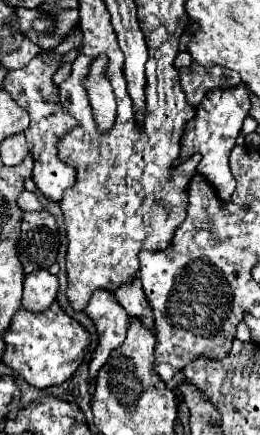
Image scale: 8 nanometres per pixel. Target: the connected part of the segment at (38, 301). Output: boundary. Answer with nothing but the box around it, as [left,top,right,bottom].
[23,269,59,311]

